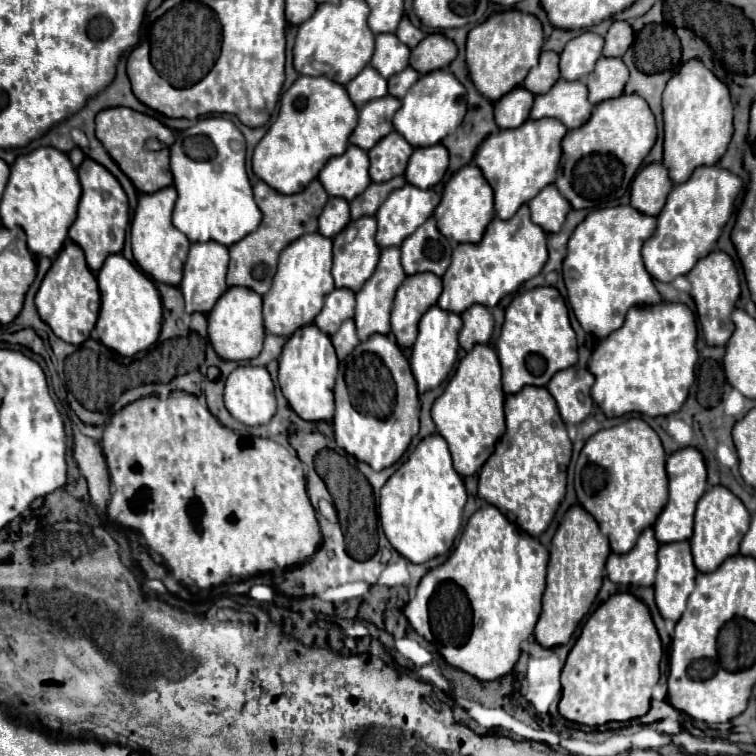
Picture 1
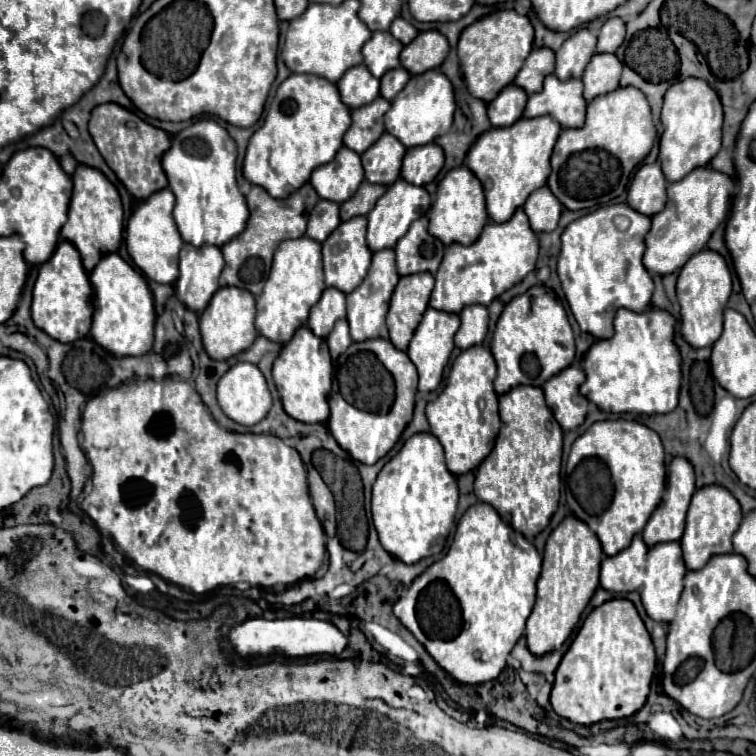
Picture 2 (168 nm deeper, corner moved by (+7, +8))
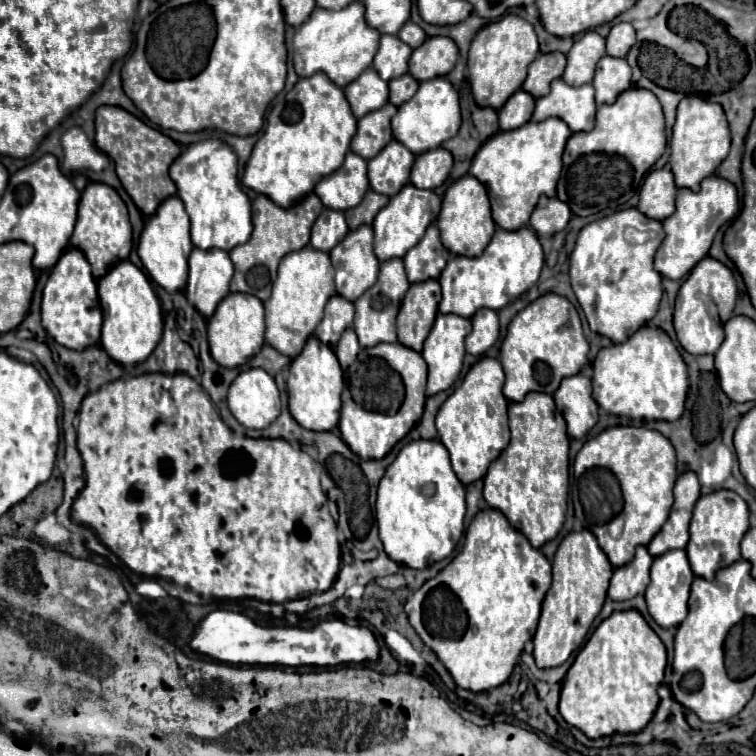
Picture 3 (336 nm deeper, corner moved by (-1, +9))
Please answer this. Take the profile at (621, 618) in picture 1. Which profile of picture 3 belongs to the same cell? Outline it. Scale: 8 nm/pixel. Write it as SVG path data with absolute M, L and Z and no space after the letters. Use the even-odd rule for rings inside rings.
M638 611L612 613L592 633L588 643L568 669L562 681L560 713L570 725L578 727L590 739L606 737L612 733L638 733L648 725L648 721L656 713L660 701L656 689L664 679L664 669L666 669L666 647L660 641L660 637L648 627L644 617Z

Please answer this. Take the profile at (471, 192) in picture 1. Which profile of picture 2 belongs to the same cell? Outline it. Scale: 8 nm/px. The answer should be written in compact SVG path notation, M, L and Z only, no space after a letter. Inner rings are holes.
M458 166L452 168L438 184L436 190L436 200L428 212L430 218L430 234L440 238L444 244L472 244L480 236L480 230L488 222L488 212L486 212L486 198L484 198L484 188L480 186L480 180L468 170L468 166Z

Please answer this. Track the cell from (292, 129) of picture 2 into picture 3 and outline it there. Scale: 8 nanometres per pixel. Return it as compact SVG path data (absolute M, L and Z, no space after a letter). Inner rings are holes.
M324 73L300 79L292 91L278 97L272 105L266 129L246 163L242 185L290 209L312 193L320 177L340 169L356 133L356 123L358 119L352 115L344 91Z

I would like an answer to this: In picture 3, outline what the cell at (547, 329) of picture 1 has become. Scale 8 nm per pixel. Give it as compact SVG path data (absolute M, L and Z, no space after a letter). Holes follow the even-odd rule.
M546 293L522 309L508 325L506 339L500 347L500 363L506 373L504 395L508 401L520 403L526 393L538 391L554 395L564 377L580 373L588 363L588 341L582 331L576 307L556 293Z

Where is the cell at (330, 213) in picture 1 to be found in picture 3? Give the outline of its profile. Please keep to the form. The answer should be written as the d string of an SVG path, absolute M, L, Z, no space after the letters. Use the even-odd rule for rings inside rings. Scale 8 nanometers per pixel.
M324 209L312 227L310 245L318 251L328 253L334 249L334 245L338 245L346 237L346 233L348 233L348 225L344 221L344 213Z

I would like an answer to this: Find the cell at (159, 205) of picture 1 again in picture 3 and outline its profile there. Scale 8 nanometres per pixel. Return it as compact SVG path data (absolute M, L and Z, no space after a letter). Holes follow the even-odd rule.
M168 197L156 211L156 215L146 221L146 227L140 235L138 255L142 259L144 269L148 271L150 279L164 287L168 293L184 291L188 281L188 253L192 251L190 241L190 221L184 211L184 203L178 197Z

